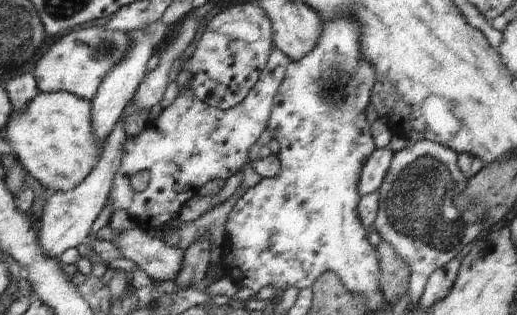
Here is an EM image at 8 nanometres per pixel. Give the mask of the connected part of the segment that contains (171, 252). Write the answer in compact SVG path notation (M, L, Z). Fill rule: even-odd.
M140 224L120 232L121 235L112 242L123 257L131 259L137 268L143 269L155 282L168 279L175 281L184 260L182 248L166 245L163 240L147 236Z

